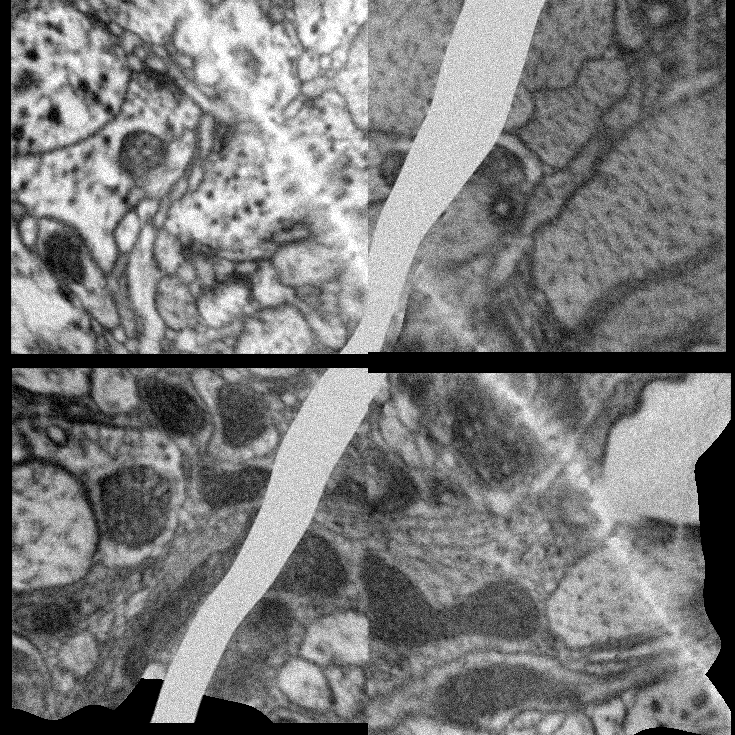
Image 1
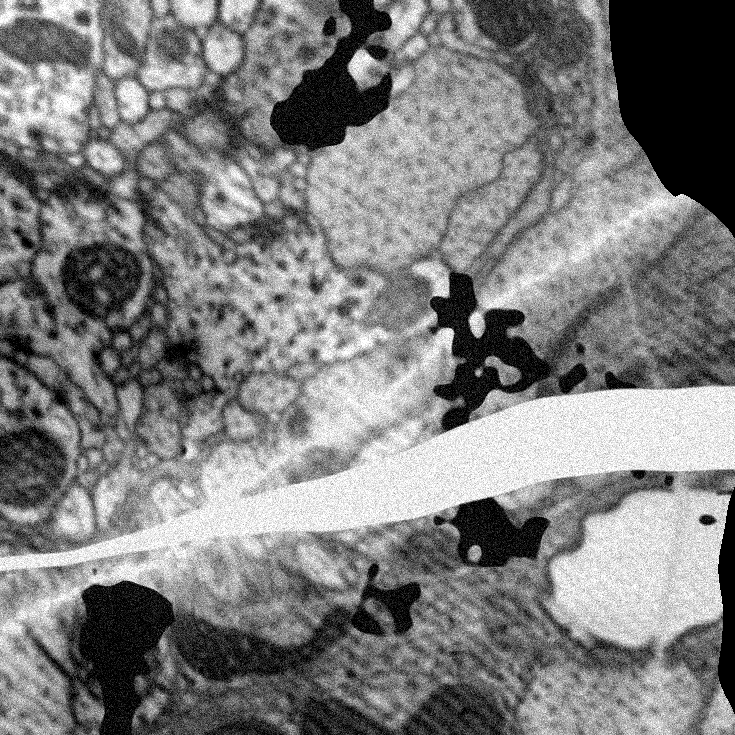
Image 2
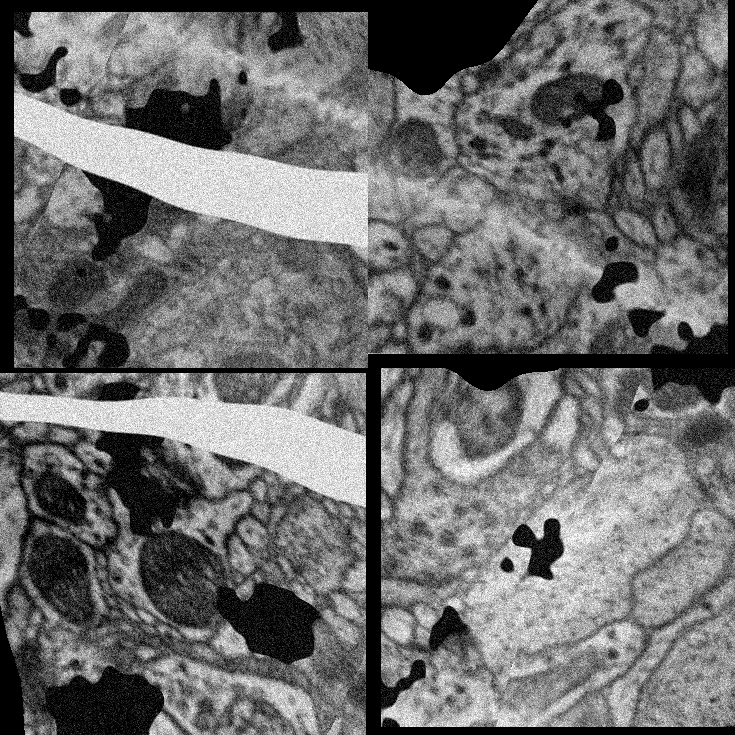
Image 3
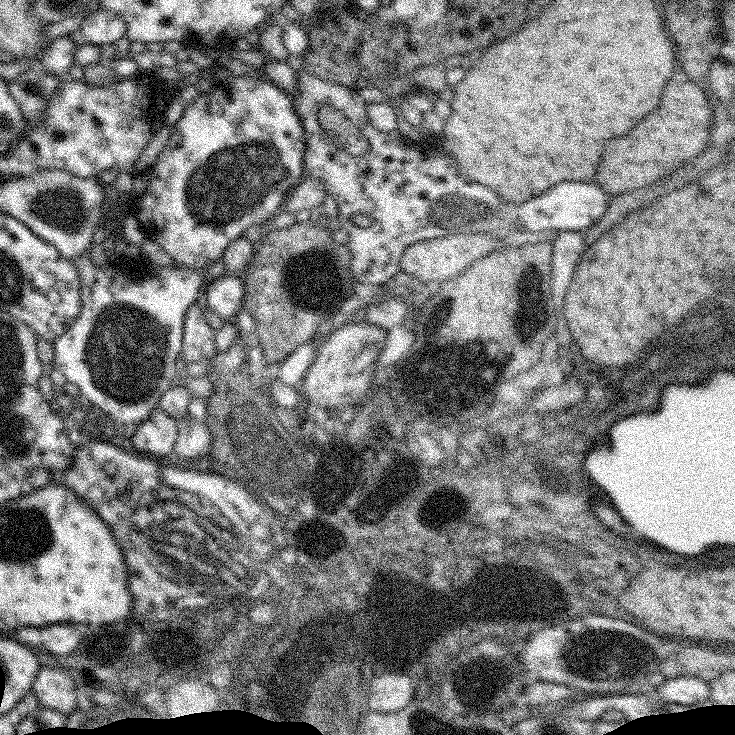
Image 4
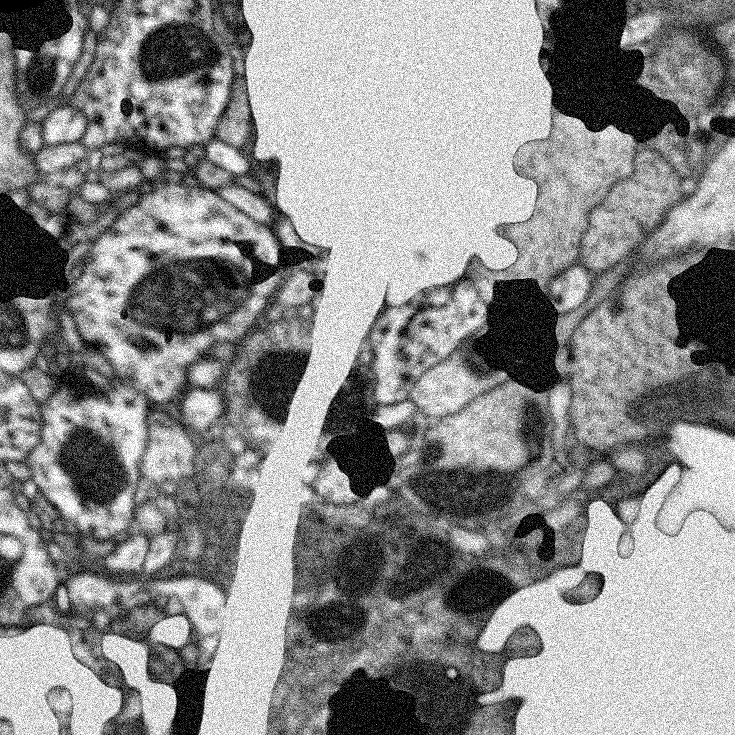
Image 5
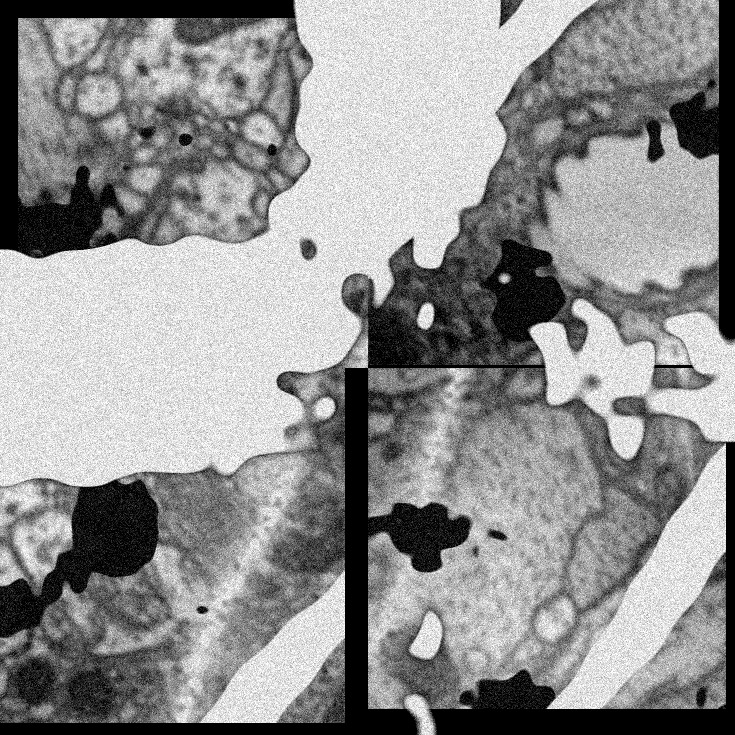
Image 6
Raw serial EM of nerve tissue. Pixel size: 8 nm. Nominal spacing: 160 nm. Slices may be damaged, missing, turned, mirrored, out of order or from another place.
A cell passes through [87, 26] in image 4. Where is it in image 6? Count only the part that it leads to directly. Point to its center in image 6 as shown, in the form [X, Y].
[98, 94]

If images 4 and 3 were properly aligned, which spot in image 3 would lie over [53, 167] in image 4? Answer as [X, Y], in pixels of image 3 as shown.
[464, 318]

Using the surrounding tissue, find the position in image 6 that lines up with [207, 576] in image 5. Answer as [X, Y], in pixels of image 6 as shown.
[181, 540]

